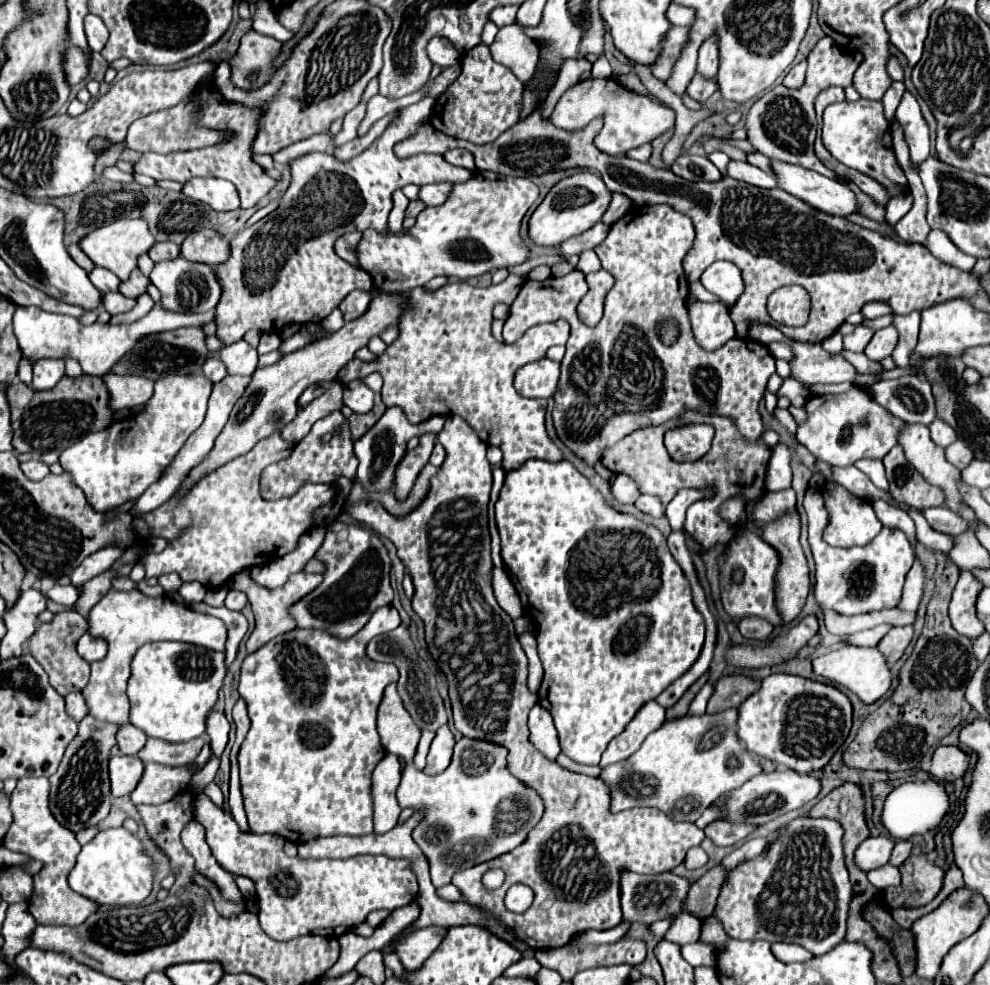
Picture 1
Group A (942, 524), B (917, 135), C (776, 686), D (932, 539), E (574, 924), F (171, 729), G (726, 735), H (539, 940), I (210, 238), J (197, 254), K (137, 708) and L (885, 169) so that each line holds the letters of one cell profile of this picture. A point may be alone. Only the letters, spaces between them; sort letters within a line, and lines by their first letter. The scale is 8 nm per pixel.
A
B
C
D
E H
F K
G
I J
L

